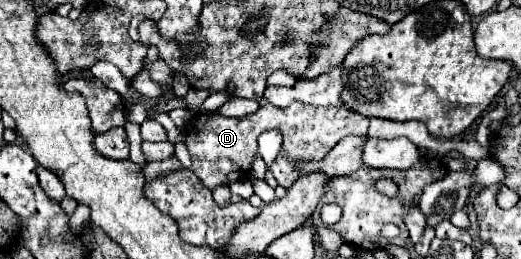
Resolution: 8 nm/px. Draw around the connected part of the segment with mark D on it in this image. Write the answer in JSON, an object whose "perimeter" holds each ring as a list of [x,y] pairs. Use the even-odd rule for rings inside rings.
{"perimeter":[[[291,102],[287,108],[277,108],[271,104],[261,106],[255,114],[243,116],[243,118],[227,118],[219,112],[213,114],[197,114],[191,118],[185,128],[185,146],[191,154],[191,170],[201,178],[201,182],[215,190],[217,186],[229,186],[231,182],[237,182],[245,178],[251,170],[251,158],[257,154],[257,138],[265,130],[279,130],[283,134],[283,146],[279,156],[275,158],[271,172],[275,174],[279,186],[289,188],[299,174],[291,170],[291,158],[323,158],[327,150],[331,150],[341,138],[355,134],[355,136],[367,136],[369,120],[347,110],[345,106],[311,106],[305,102]]]}

